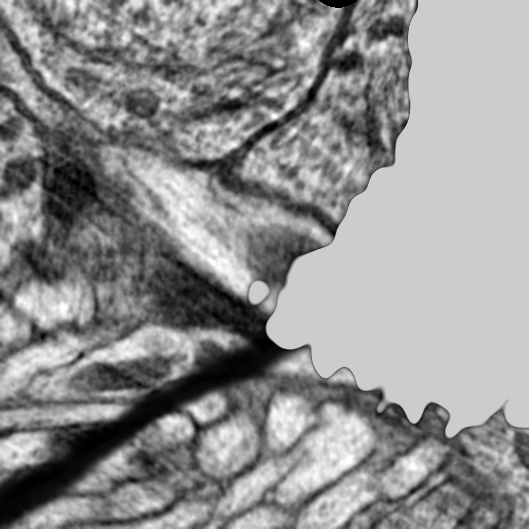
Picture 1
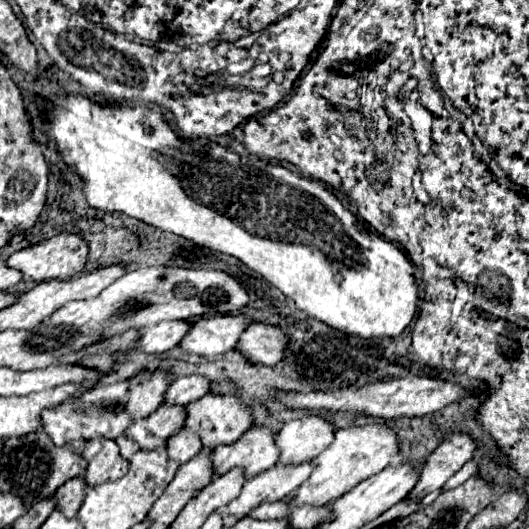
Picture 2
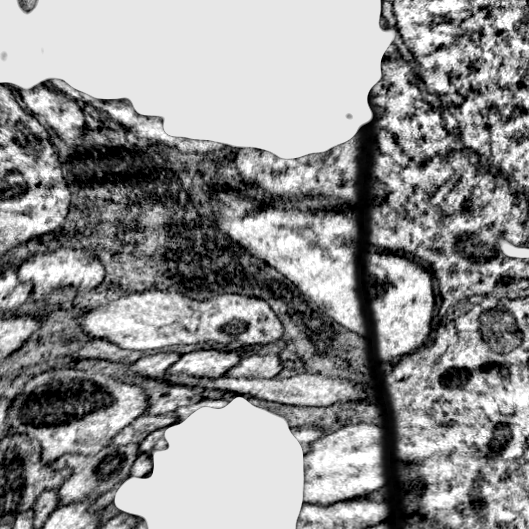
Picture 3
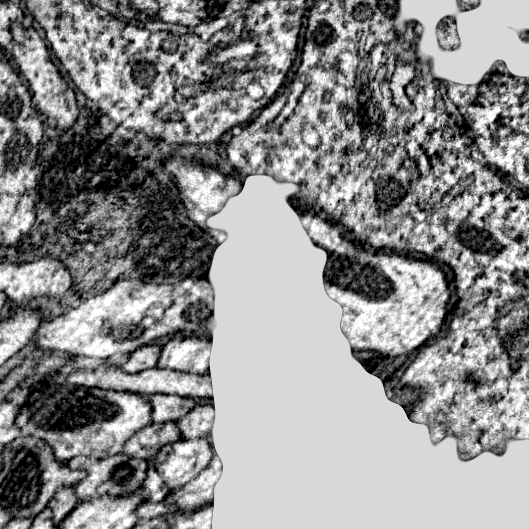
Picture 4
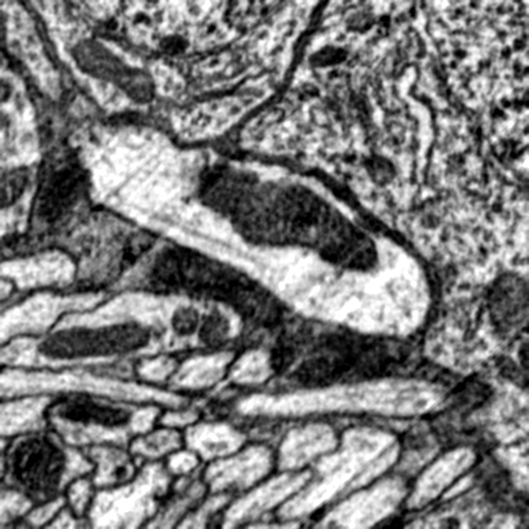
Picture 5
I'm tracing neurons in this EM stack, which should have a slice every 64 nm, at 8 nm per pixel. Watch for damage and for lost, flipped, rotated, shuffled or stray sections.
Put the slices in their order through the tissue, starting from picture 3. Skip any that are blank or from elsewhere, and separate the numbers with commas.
3, 4, 1, 5, 2

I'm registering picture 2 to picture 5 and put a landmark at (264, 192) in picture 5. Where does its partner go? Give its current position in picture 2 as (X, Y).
(268, 196)

